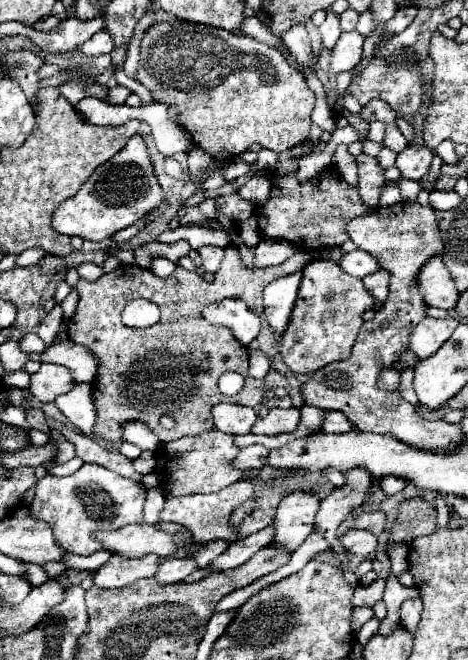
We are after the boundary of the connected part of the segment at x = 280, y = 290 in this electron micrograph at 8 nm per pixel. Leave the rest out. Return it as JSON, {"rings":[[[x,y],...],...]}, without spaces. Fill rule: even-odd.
{"rings":[[[295,272],[291,276],[285,276],[285,278],[271,282],[265,288],[265,292],[263,292],[263,302],[265,302],[263,318],[273,332],[281,334],[285,330],[287,320],[291,316],[291,310],[295,306],[299,282],[301,282],[301,274]]]}

